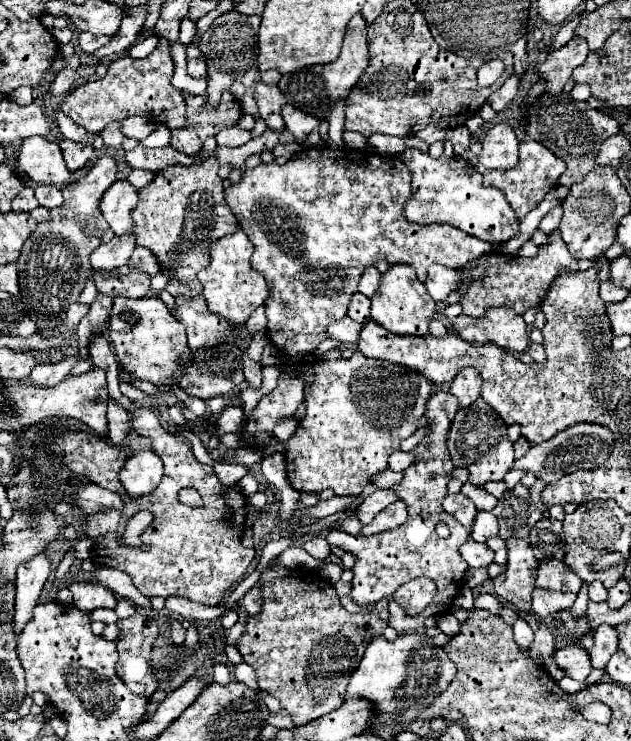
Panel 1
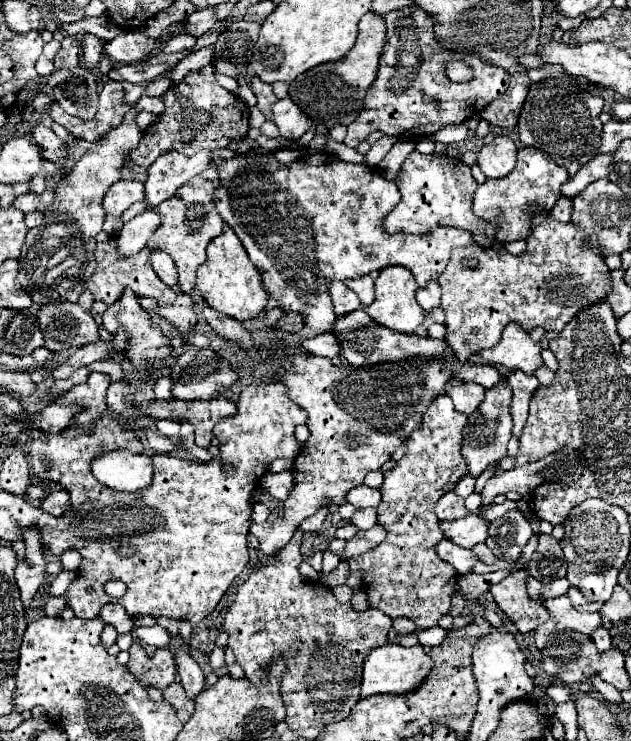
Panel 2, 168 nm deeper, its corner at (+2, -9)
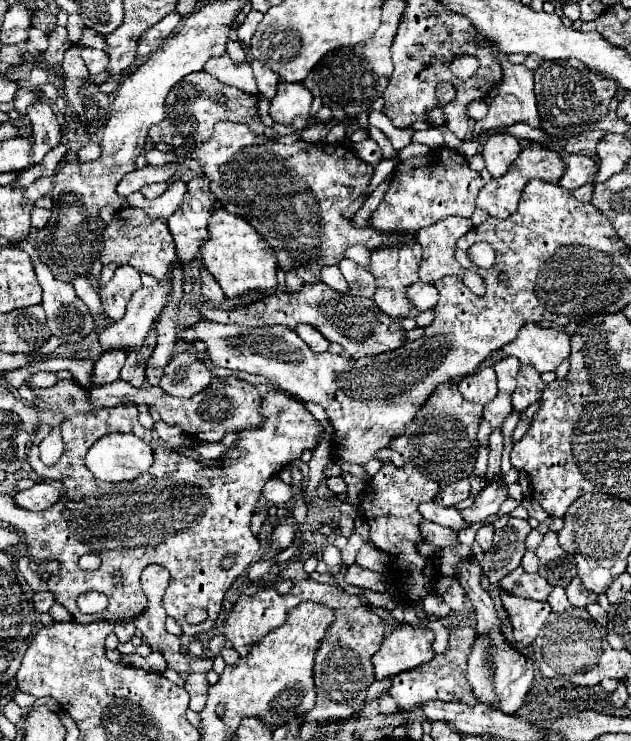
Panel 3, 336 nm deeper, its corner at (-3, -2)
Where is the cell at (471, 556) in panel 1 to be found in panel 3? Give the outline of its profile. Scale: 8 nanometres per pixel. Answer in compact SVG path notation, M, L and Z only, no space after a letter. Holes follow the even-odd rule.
M422 519L420 523L420 531L422 531L422 537L432 543L434 547L438 549L444 549L448 545L458 545L458 539L456 539L456 533L448 527L442 527L442 525L436 525L432 521L426 521Z

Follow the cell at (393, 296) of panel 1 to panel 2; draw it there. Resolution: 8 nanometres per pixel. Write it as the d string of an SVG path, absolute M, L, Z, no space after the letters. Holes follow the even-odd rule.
M403 266L383 268L379 272L377 280L375 280L375 300L373 300L371 306L365 306L363 310L377 324L381 324L389 330L403 332L403 334L413 334L413 330L425 322L425 310L417 304L415 290L417 290L417 282L415 282L413 274L407 268L403 268Z

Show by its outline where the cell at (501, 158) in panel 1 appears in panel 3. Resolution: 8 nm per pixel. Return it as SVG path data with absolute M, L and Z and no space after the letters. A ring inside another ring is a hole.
M508 133L490 135L482 149L482 157L486 161L488 173L492 177L502 177L512 165L512 161L520 155L520 151L522 151L520 141L514 135Z

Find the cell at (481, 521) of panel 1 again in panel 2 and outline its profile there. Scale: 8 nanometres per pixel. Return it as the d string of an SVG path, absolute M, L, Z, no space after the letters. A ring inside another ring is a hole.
M467 514L465 518L453 522L441 522L441 530L449 540L463 548L473 548L475 544L487 540L487 522L477 514Z

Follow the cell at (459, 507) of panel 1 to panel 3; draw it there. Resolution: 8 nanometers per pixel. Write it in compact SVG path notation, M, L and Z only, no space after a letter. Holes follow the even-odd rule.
M460 479L460 481L456 481L456 483L450 483L446 489L442 489L442 491L438 493L436 501L438 501L440 505L450 507L450 505L456 505L456 503L468 499L468 497L470 497L470 481L468 481L468 479Z

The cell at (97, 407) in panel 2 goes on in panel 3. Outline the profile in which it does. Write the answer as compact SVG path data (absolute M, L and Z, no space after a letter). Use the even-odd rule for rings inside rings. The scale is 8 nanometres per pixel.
M110 349L106 353L102 353L102 357L94 363L94 383L96 385L104 385L104 383L112 383L118 379L120 369L126 361L126 351L124 349Z

